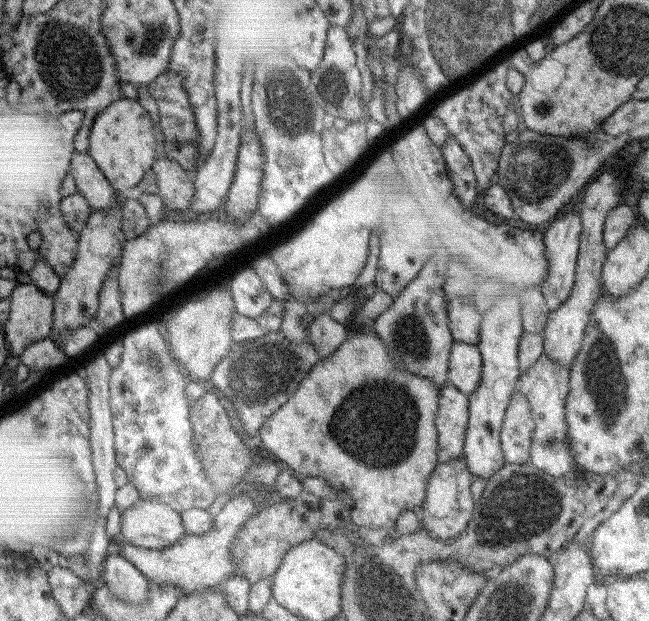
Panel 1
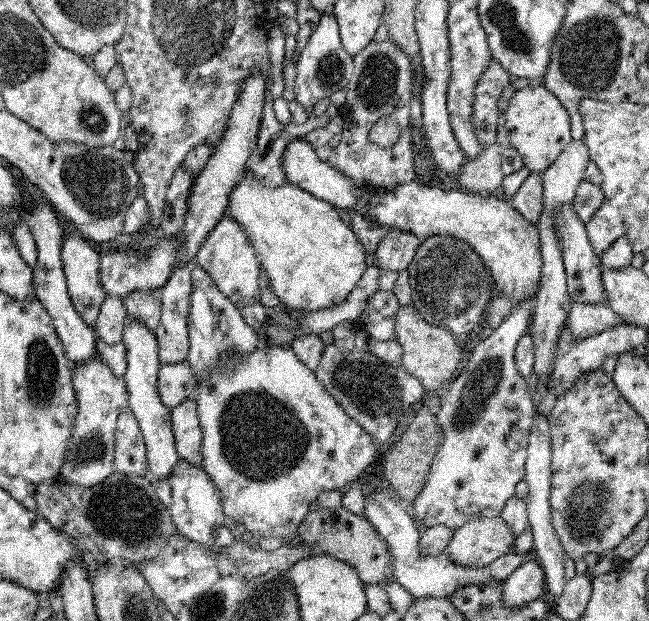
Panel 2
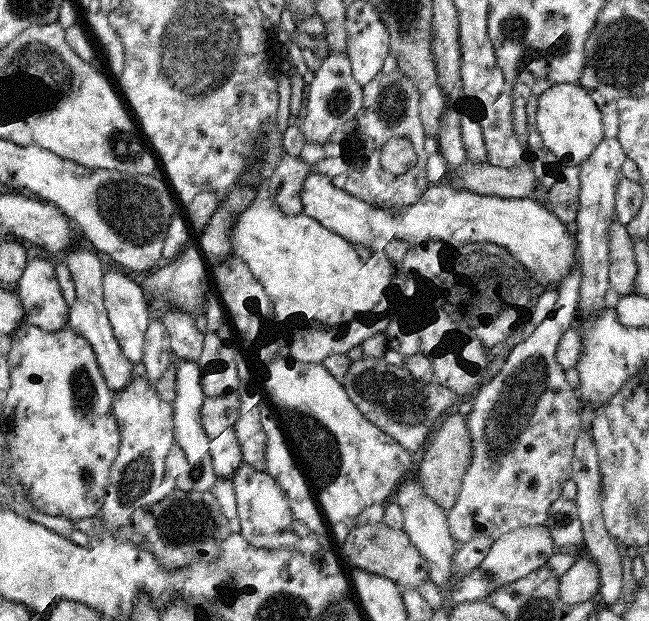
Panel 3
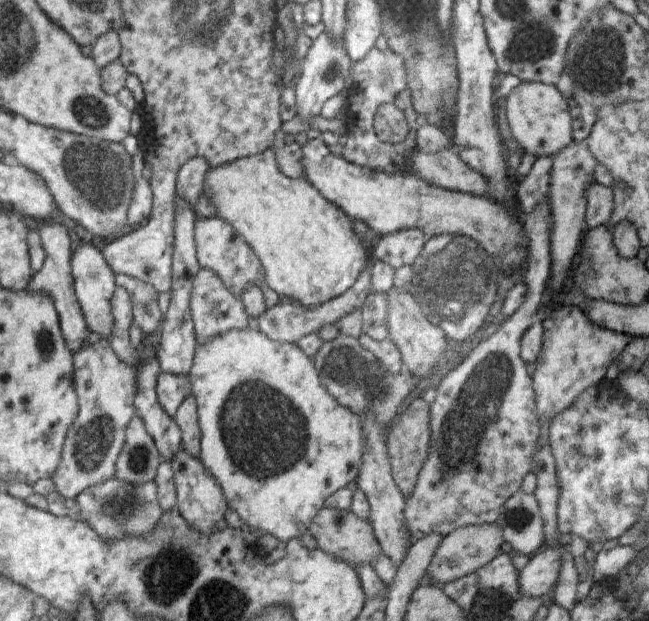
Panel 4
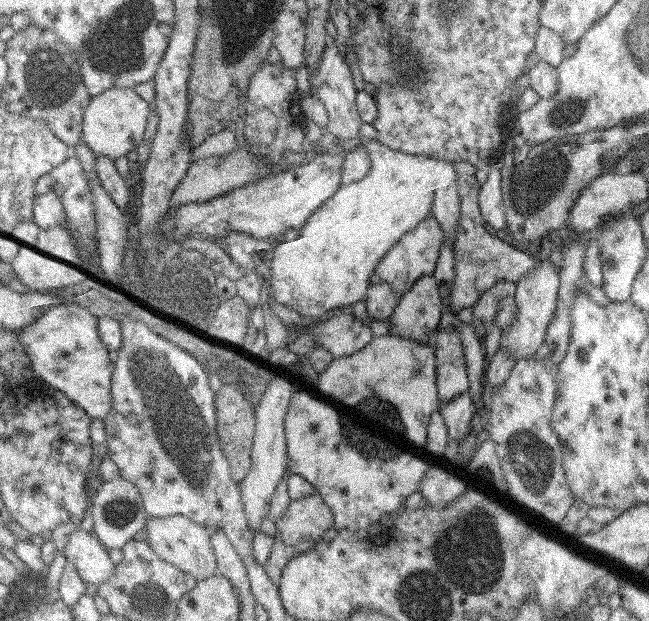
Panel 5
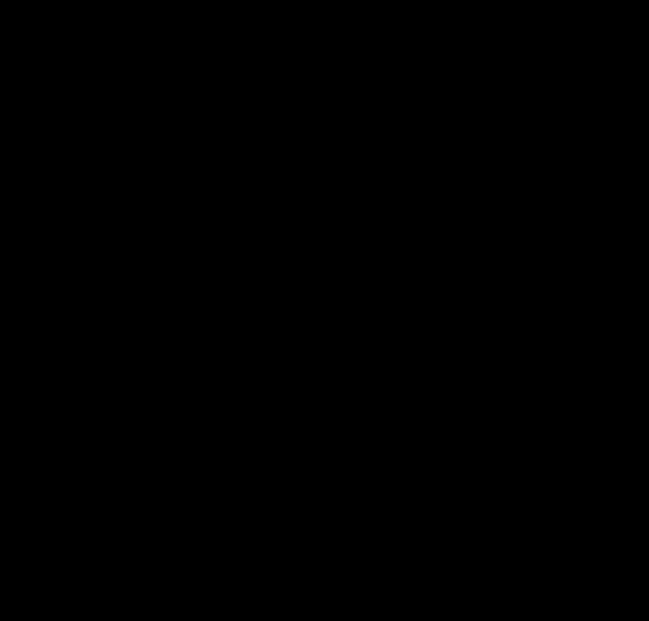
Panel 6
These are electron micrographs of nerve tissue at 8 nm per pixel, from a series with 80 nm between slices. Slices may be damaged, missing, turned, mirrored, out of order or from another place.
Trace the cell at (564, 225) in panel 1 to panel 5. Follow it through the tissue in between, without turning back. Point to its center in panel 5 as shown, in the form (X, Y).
(535, 295)

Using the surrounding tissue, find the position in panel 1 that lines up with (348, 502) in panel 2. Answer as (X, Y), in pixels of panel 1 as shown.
(289, 486)

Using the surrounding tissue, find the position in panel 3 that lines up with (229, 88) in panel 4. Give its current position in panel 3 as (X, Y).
(236, 124)

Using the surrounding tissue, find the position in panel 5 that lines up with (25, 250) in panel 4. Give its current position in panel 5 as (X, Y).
(607, 261)

